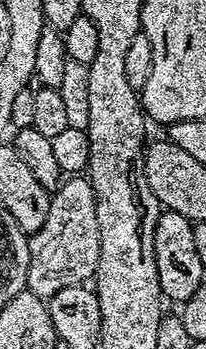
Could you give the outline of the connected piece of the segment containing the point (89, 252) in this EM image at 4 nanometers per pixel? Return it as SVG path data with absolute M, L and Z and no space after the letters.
M74 174L63 179L50 197L44 226L29 237L29 242L26 286L32 294L49 298L67 286L93 281L96 262L100 262L100 226L96 222L94 191L85 175Z

